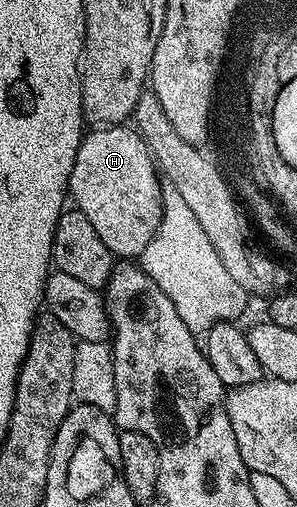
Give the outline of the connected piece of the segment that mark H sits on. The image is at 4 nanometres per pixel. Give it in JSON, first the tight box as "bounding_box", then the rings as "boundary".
{"bounding_box":[70,125,163,257],"boundary":[[[103,125],[91,130],[84,134],[73,161],[70,198],[89,217],[112,256],[138,257],[153,241],[163,216],[163,183],[155,156],[143,136],[130,126]]]}

